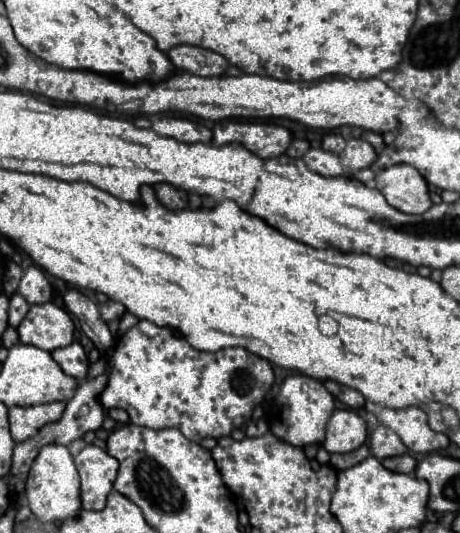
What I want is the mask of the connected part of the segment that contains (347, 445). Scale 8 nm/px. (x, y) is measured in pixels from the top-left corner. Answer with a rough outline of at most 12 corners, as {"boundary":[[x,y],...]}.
{"boundary":[[335,410],[323,448],[347,454],[367,440],[355,410]]}

